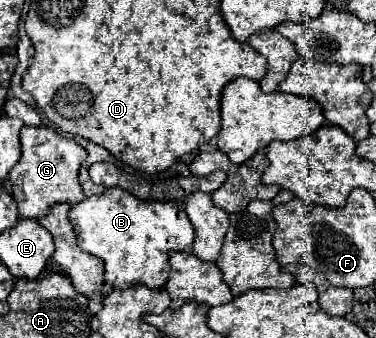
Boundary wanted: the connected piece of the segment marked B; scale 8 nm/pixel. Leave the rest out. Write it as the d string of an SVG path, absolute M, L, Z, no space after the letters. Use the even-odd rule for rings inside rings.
M108 188L100 196L84 198L70 208L68 216L78 246L104 262L104 282L114 288L130 288L132 284L162 288L170 274L170 250L188 250L194 240L194 228L184 210L184 202L148 202L120 188Z

